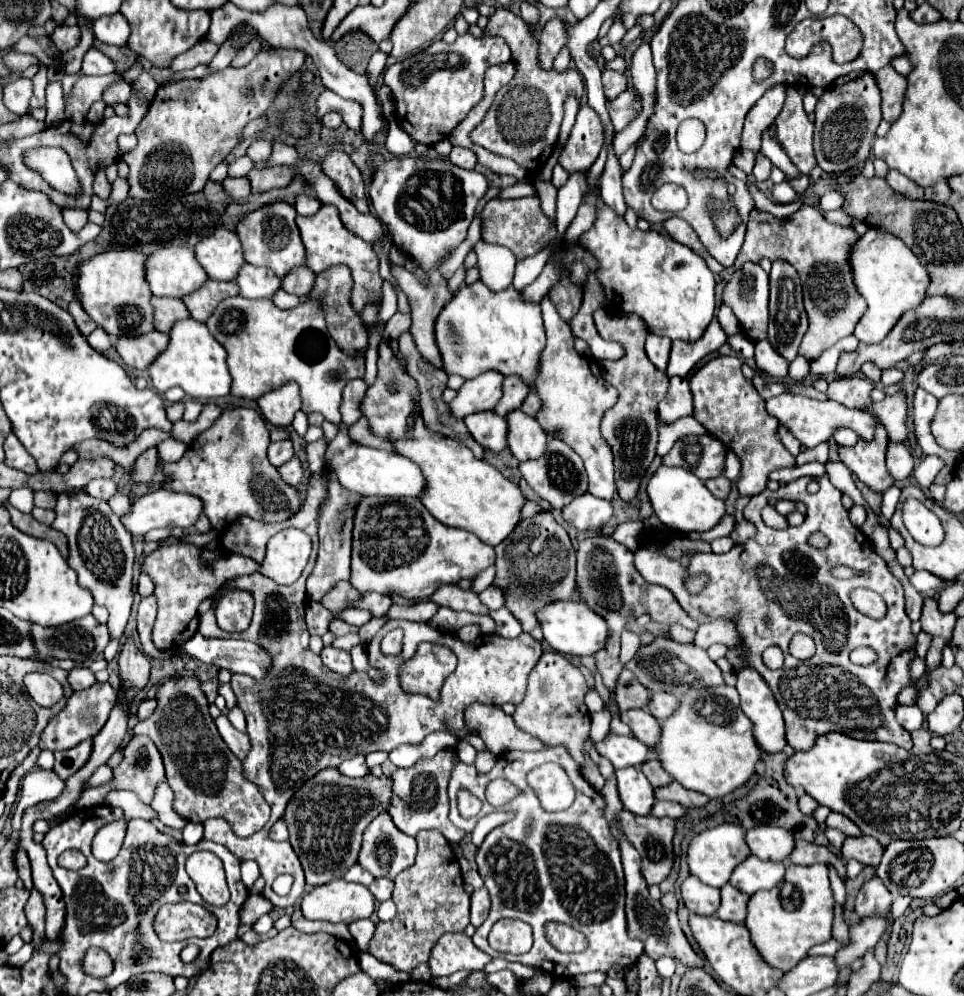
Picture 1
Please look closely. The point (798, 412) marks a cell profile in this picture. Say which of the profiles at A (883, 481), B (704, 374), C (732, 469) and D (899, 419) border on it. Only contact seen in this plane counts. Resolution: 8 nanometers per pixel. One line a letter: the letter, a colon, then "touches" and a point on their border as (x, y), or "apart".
A: touches (874, 434)
B: touches (769, 413)
C: apart
D: touches (869, 414)

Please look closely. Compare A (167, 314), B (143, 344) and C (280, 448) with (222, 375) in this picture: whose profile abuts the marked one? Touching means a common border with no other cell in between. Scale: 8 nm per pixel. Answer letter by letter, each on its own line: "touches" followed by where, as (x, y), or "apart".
A: touches (176, 322)
B: touches (158, 354)
C: apart

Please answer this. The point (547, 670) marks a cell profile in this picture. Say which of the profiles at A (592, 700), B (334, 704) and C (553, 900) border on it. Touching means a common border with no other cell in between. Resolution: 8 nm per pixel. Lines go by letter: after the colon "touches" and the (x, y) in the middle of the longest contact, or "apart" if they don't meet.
A: touches (584, 701)
B: touches (534, 666)
C: touches (574, 761)

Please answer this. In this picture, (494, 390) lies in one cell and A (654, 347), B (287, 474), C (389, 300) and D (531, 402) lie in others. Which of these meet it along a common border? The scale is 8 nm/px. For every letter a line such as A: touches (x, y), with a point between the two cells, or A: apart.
A: apart
B: apart
C: apart
D: apart

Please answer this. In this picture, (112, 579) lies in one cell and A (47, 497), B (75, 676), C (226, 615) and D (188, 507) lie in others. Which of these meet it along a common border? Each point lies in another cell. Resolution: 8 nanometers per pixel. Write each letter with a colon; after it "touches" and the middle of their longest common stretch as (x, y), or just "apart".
A: touches (56, 501)
B: apart
C: apart
D: touches (126, 527)

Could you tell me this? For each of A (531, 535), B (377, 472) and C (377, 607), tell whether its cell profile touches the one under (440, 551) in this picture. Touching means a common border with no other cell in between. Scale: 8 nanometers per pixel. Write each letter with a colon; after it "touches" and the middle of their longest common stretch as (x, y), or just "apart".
A: touches (495, 554)
B: touches (391, 497)
C: touches (376, 592)

